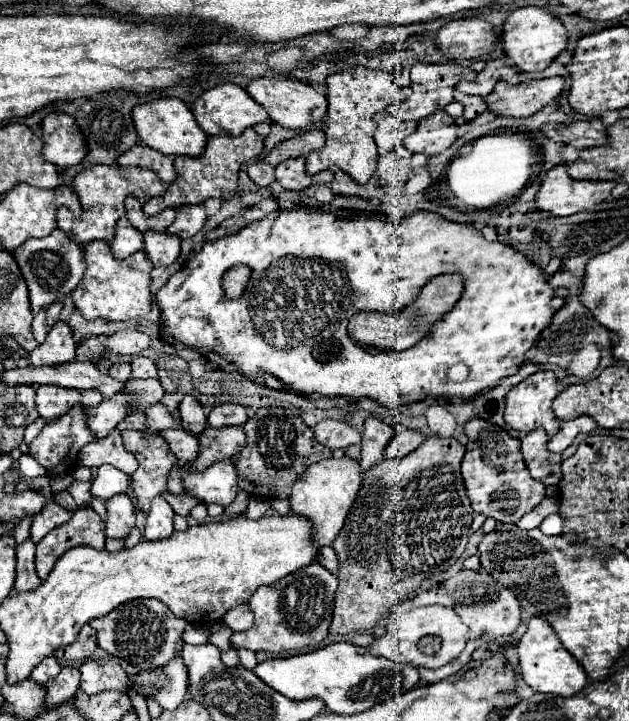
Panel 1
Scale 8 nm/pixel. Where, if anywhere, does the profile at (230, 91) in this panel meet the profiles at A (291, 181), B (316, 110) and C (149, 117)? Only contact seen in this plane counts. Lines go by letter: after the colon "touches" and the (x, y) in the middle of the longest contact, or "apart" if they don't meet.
A: apart
B: touches (258, 103)
C: touches (199, 124)

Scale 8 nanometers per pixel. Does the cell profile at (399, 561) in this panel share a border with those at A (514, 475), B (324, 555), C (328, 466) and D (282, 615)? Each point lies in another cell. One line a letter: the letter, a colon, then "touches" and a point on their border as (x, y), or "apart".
A: touches (464, 484)
B: touches (337, 559)
C: touches (349, 509)
D: touches (333, 603)

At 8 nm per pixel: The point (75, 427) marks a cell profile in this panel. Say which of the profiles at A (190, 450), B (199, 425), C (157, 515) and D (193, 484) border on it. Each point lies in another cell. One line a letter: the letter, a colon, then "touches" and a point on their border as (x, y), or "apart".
A: apart
B: apart
C: apart
D: apart

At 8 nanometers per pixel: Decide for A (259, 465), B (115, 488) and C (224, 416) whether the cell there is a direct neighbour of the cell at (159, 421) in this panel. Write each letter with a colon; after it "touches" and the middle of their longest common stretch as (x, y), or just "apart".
A: apart
B: apart
C: apart

